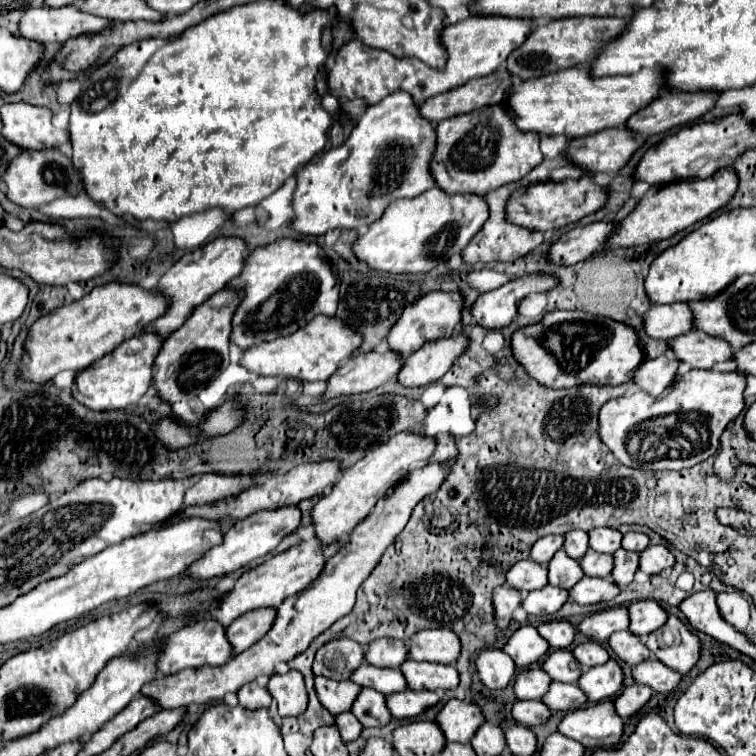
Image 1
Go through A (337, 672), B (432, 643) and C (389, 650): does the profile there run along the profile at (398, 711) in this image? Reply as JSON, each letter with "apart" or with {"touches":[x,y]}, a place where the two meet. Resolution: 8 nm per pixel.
{"A":"apart","B":"apart","C":"apart"}

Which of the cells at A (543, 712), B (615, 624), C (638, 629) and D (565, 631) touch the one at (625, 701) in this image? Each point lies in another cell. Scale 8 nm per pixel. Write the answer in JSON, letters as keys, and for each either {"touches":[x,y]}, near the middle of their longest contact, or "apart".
{"A":"apart","B":"apart","C":"apart","D":"apart"}

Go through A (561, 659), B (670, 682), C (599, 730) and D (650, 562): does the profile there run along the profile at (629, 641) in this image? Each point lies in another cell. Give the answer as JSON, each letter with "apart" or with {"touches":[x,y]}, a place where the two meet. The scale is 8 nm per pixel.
{"A":"apart","B":{"touches":[642,661]},"C":"apart","D":"apart"}

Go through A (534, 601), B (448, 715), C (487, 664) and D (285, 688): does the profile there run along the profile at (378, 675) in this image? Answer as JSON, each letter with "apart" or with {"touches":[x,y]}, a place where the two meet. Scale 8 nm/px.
{"A":"apart","B":"apart","C":"apart","D":"apart"}

